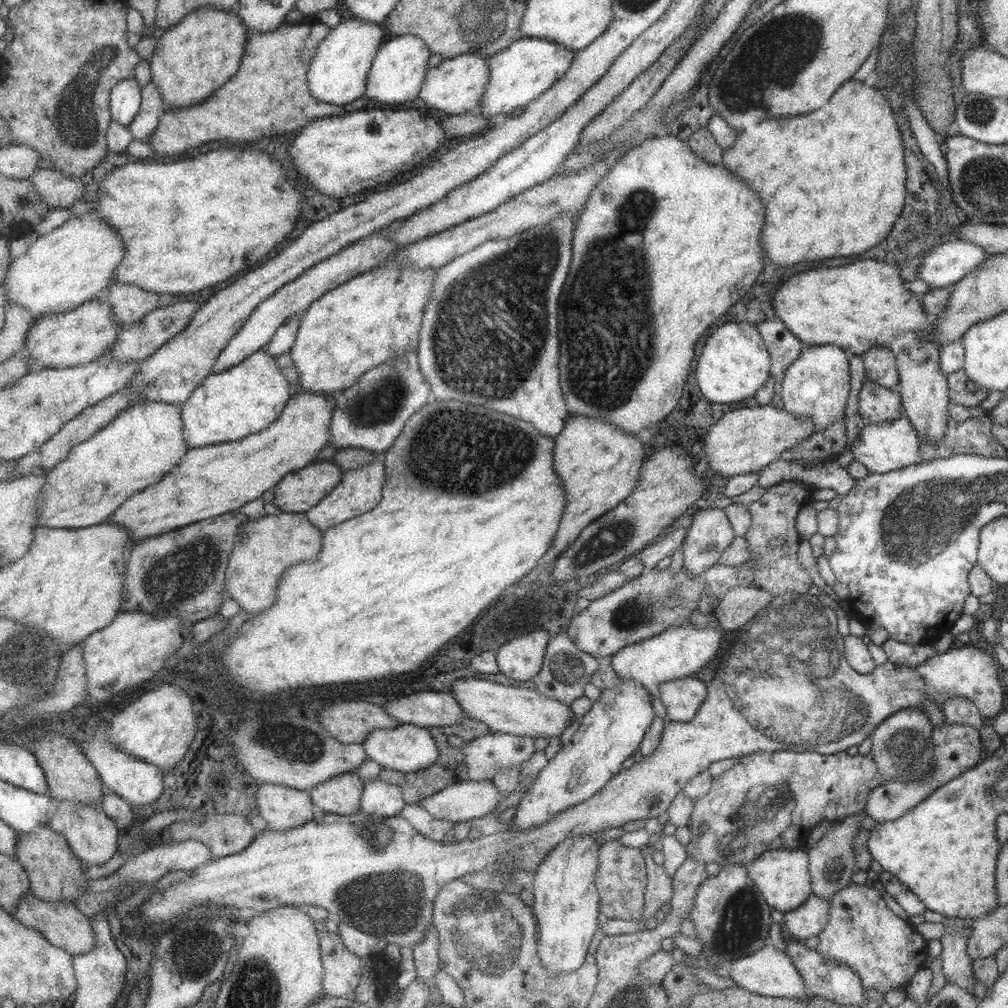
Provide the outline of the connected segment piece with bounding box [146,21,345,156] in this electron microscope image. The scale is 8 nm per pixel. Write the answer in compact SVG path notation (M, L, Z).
M287 21L274 31L252 31L241 74L227 82L215 98L199 106L173 107L162 116L161 124L146 140L154 156L177 156L211 140L255 140L269 134L294 134L319 118L343 114L343 106L333 106L314 97L308 77L311 63L330 31L320 21L313 24Z

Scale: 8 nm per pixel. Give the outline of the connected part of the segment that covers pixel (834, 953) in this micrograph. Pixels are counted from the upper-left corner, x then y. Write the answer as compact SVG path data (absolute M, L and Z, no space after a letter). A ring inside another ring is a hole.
M851 883L830 897L827 924L817 937L819 939L815 949L817 953L822 954L829 961L837 961L840 965L851 968L859 975L865 990L873 988L882 993L897 987L904 988L913 974L924 966L928 956L927 941L910 923L893 914L881 899L881 893L867 884Z

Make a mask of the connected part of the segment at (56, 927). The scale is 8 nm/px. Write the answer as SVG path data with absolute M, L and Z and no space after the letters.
M33 892L25 893L18 908L13 913L25 926L39 929L43 936L54 943L55 946L63 947L71 955L79 956L91 952L94 947L94 928L91 918L88 918L69 900L48 901L40 899Z

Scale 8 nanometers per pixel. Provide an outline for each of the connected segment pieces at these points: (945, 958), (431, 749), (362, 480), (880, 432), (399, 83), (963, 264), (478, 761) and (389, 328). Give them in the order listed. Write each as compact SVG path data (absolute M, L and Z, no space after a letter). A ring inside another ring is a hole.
M972 926L966 931L945 931L939 938L941 943L941 972L947 984L953 983L972 994L972 958L966 953L966 943Z
M407 723L401 724L395 730L381 729L375 731L367 738L364 746L367 748L369 759L383 767L408 773L425 768L427 765L433 765L433 762L437 760L437 754L439 754L439 748L435 748L435 740L428 728Z
M380 452L375 462L367 467L343 472L342 483L332 490L316 507L308 511L308 517L319 530L326 531L335 525L371 512L382 501L387 482L386 453Z
M900 413L900 417L893 422L883 424L867 424L859 432L859 438L850 446L850 458L859 462L869 473L886 474L893 470L903 469L921 460L919 456L920 441L915 429Z
M413 35L391 37L375 57L371 67L365 98L375 98L385 104L405 104L416 100L427 72L430 47L422 38Z
M951 239L945 241L940 246L931 248L931 250L921 258L919 270L916 271L916 278L923 280L929 289L951 287L960 278L963 278L965 274L970 273L971 270L975 270L981 262L985 262L985 258L989 258L989 255L985 255L979 247L971 245L971 242Z
M491 732L461 744L466 780L491 780L498 772L517 768L536 752L535 738L507 736Z
M377 267L349 279L345 284L327 291L302 314L295 346L290 350L301 373L301 382L293 388L307 389L320 395L334 395L355 386L362 375L376 366L411 352L418 345L423 313L430 300L436 269Z

